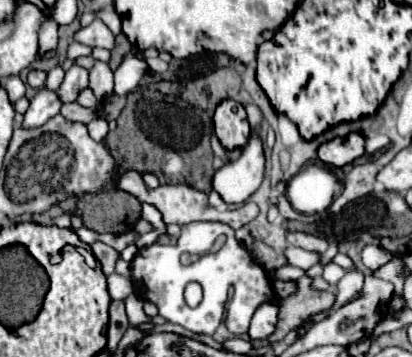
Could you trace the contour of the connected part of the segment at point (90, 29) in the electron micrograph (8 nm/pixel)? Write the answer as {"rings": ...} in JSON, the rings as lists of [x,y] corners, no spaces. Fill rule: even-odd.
{"rings":[[[94,20],[90,26],[80,28],[74,34],[74,40],[80,44],[86,44],[86,46],[92,46],[92,48],[94,46],[102,46],[108,50],[114,48],[114,34],[106,28],[106,24],[102,20]]]}

